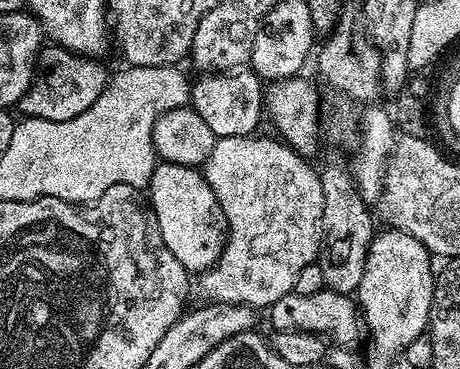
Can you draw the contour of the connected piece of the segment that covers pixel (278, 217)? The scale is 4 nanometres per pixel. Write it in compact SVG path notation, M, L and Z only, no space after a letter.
M251 135L249 137L219 137L213 144L209 146L210 154L204 162L204 172L208 187L212 187L212 191L216 195L216 199L220 203L220 207L224 207L224 215L226 216L226 246L220 255L220 259L211 269L201 274L196 281L196 289L206 296L205 300L210 303L220 305L249 305L255 311L265 310L267 307L276 303L276 299L284 299L284 295L294 292L294 284L296 283L296 275L300 275L300 271L304 267L315 264L318 259L318 247L320 244L320 222L322 219L322 208L324 207L324 191L320 187L320 179L318 178L319 170L310 166L311 162L296 150L290 148L285 141L275 139L273 136L260 137L261 135Z

